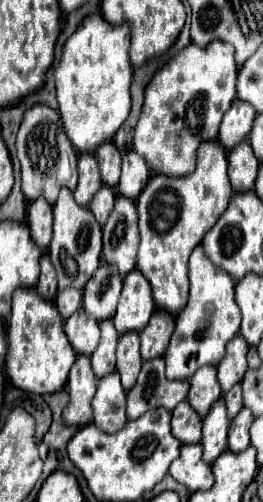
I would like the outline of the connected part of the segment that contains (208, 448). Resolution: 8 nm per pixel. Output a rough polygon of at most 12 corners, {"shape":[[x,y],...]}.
{"shape":[[219,399],[203,419],[203,459],[227,449],[229,415]]}

